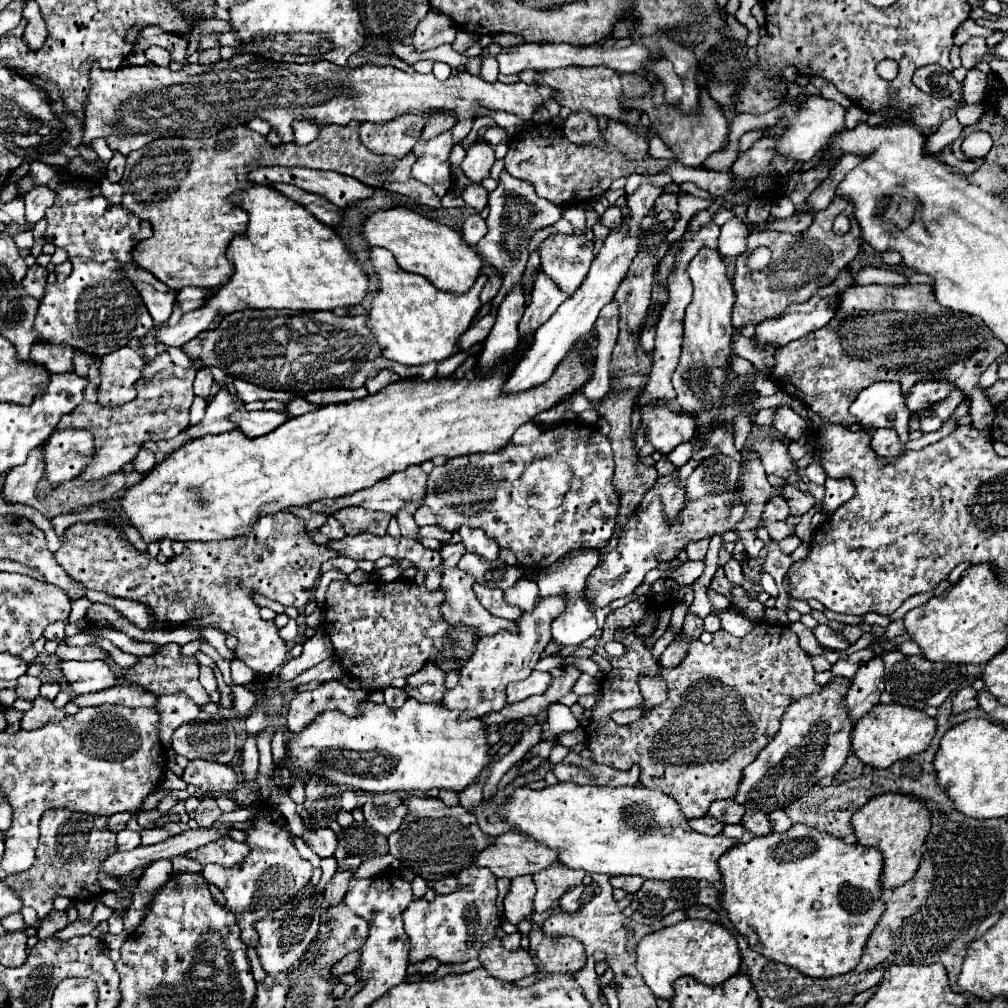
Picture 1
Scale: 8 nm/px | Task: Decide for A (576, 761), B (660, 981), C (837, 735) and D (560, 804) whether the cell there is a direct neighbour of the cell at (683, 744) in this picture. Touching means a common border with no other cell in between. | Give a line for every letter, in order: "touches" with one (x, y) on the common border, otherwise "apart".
A: touches (619, 769)
B: apart
C: touches (773, 738)
D: touches (668, 796)

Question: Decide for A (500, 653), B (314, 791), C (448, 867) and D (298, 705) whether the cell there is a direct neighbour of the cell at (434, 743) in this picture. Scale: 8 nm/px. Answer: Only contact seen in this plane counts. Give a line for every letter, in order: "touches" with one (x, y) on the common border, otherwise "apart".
A: touches (459, 712)
B: touches (325, 779)
C: touches (417, 793)
D: touches (332, 710)

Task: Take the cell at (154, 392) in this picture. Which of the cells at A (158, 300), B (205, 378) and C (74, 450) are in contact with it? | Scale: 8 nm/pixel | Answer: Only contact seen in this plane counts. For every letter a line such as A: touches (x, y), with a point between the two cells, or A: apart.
A: apart
B: touches (194, 381)
C: touches (93, 443)

